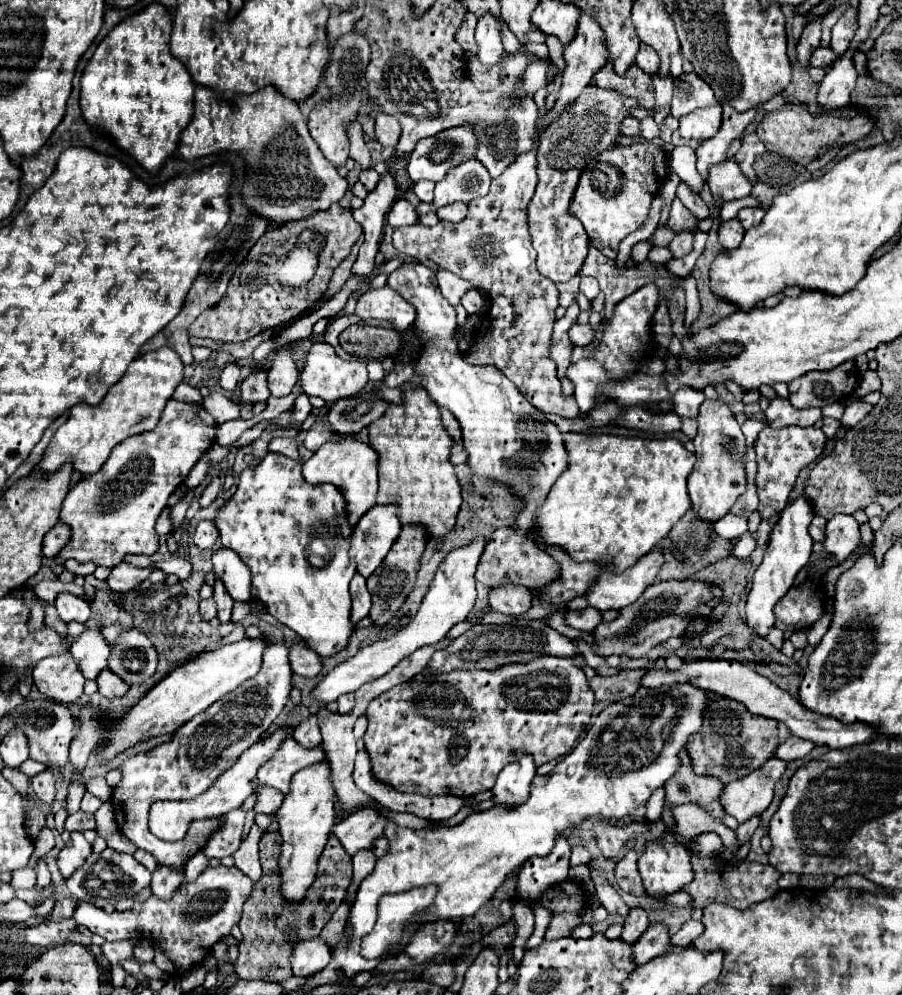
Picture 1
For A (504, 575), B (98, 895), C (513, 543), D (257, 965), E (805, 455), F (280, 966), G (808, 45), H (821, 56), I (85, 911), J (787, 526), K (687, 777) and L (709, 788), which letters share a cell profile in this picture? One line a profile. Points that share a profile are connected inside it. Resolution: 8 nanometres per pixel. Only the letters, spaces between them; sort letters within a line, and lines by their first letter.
A C
B
D F
E
G
H
I
J
K L

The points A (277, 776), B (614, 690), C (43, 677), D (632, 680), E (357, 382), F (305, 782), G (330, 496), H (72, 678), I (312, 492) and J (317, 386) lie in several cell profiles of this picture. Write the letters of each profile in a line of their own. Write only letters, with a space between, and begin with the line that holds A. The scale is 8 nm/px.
A
B D
C H
E J
F
G I

